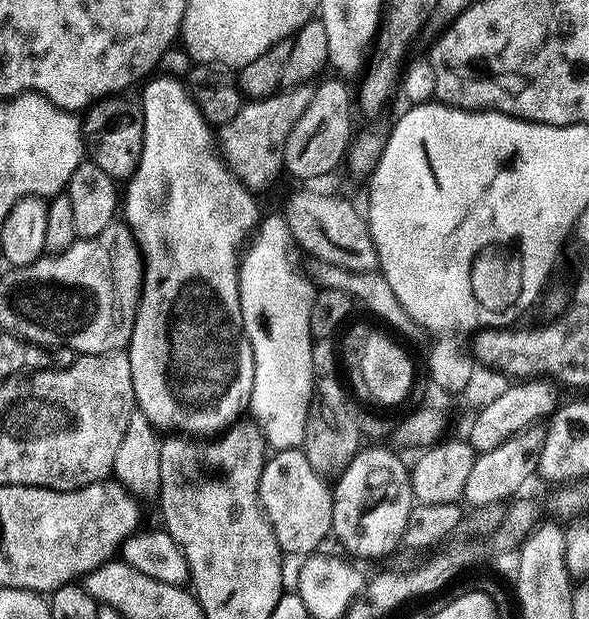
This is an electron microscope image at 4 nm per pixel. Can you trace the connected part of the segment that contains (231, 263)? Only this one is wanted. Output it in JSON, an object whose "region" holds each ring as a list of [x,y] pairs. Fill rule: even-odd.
{"region":[[[155,75],[142,86],[142,89],[144,88],[143,111],[141,111],[143,123],[141,146],[143,145],[143,150],[138,150],[139,163],[135,168],[134,175],[126,182],[127,190],[124,188],[121,193],[122,220],[131,230],[131,234],[135,236],[135,242],[141,246],[143,255],[143,291],[139,294],[139,310],[133,323],[133,335],[125,352],[129,359],[129,367],[133,371],[135,404],[138,412],[145,415],[145,419],[149,421],[152,428],[156,431],[176,429],[179,432],[176,434],[179,435],[190,435],[195,439],[210,439],[240,420],[248,412],[251,404],[255,364],[253,363],[251,344],[243,330],[243,316],[241,315],[241,299],[239,298],[241,248],[239,249],[239,244],[243,240],[246,242],[249,234],[258,226],[261,212],[259,213],[259,205],[255,202],[256,194],[244,188],[236,177],[227,170],[227,165],[217,152],[217,137],[212,126],[200,111],[192,90],[190,93],[183,84],[184,82],[178,77]]]}

